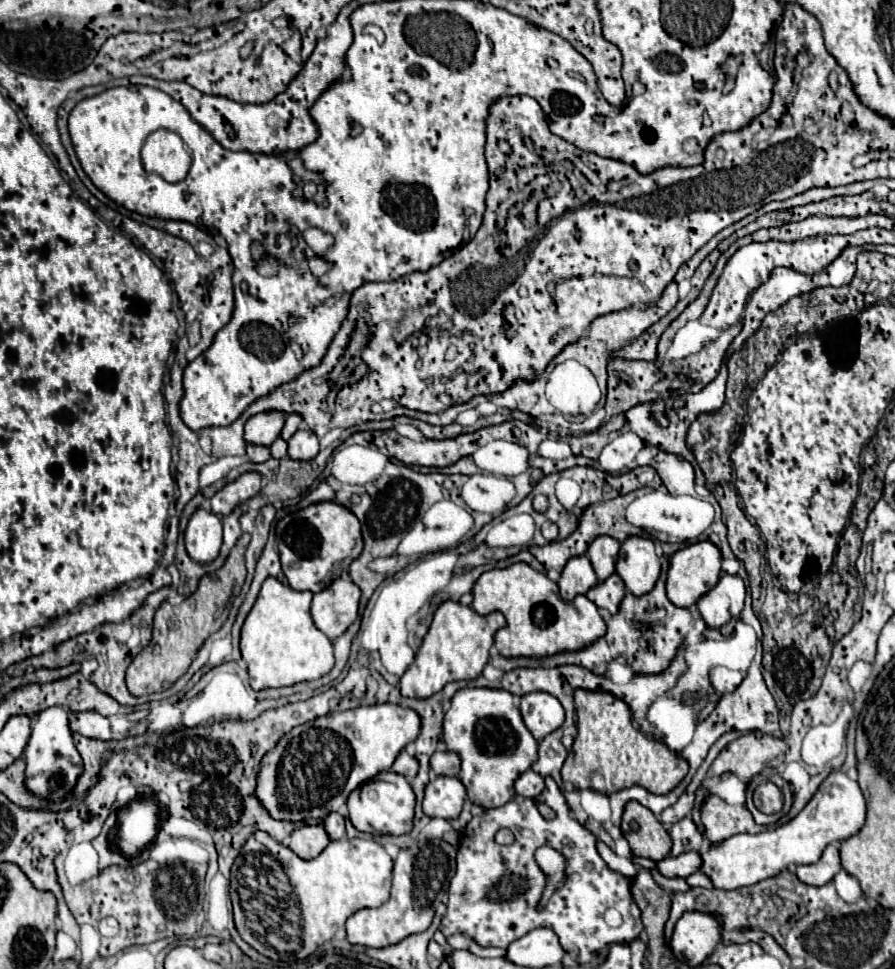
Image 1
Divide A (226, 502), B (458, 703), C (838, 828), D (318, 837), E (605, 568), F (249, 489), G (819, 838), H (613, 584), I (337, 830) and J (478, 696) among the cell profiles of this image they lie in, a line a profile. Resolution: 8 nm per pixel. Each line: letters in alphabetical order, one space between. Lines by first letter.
A F
B J
C G
D
E
H
I

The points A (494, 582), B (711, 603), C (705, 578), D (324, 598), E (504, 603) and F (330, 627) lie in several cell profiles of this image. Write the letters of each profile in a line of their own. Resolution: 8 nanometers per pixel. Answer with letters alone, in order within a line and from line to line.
A E
B
C
D F

